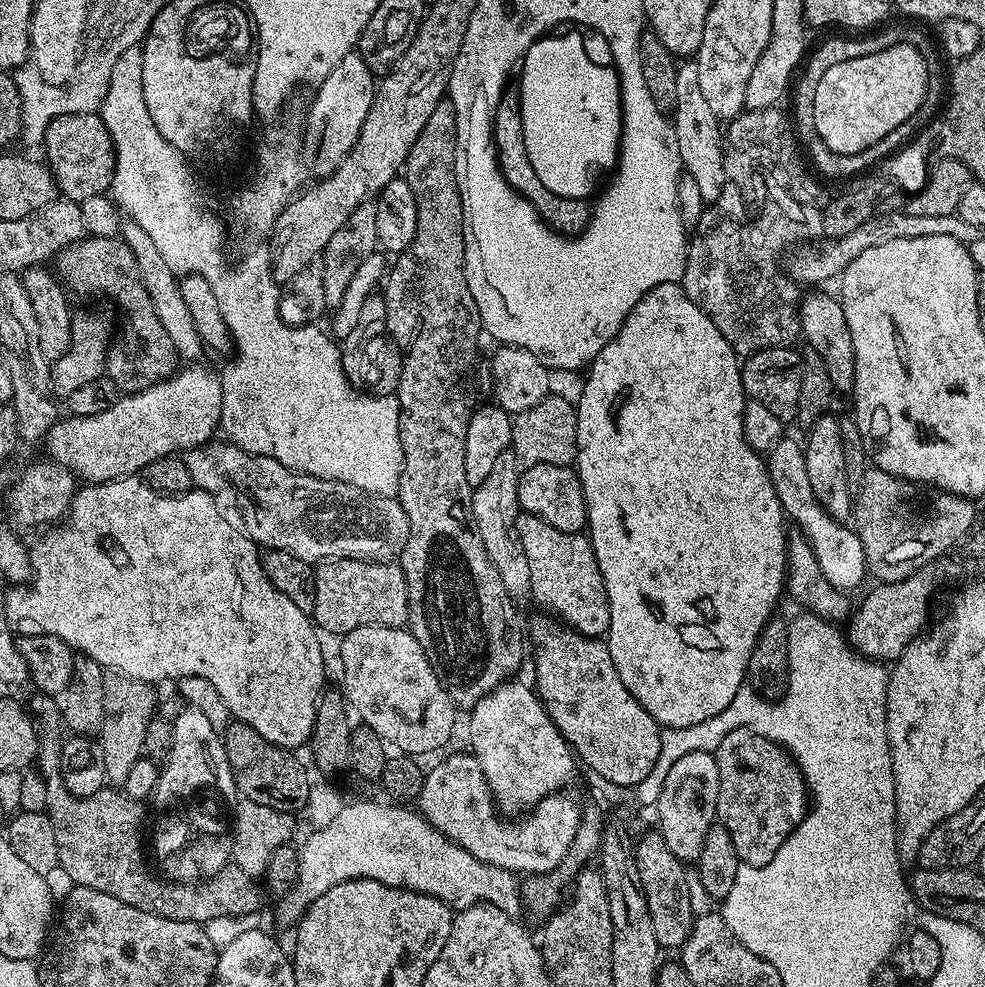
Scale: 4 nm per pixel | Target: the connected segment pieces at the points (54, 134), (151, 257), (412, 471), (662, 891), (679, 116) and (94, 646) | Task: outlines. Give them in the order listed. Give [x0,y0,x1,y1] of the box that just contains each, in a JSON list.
[[42,112,116,204],[118,218,206,362],[382,98,526,710],[635,830,697,950],[670,59,724,202],[2,476,326,750]]

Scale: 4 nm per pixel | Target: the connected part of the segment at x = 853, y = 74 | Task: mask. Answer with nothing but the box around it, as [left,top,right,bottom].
[814,44,928,154]

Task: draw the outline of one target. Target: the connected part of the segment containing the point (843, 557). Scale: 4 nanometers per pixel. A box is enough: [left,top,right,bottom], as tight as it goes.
[766,436,868,590]

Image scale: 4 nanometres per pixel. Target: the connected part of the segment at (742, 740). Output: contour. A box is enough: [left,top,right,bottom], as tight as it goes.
[715,728,810,868]

